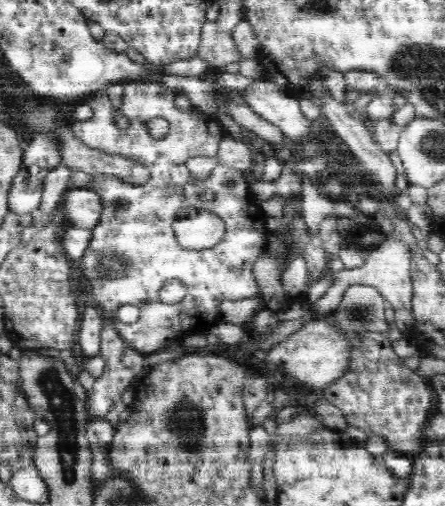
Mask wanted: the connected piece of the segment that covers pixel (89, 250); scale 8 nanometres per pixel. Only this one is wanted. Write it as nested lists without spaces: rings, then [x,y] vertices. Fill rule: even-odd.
[[[135,79],[123,83],[123,101],[118,113],[125,115],[130,121],[127,130],[118,129],[115,125],[115,110],[111,100],[104,92],[99,93],[97,99],[88,102],[88,107],[93,113],[87,120],[71,121],[68,126],[89,148],[107,153],[109,155],[123,156],[147,166],[150,171],[150,178],[146,184],[133,187],[119,178],[105,177],[93,174],[93,182],[87,189],[100,195],[103,201],[100,220],[92,227],[92,236],[86,245],[83,255],[75,263],[76,273],[89,280],[92,293],[101,306],[113,316],[113,326],[119,335],[129,344],[129,348],[138,350],[139,354],[149,355],[169,347],[169,343],[181,341],[187,335],[203,335],[205,331],[221,321],[219,305],[221,301],[237,301],[247,297],[259,296],[258,285],[253,275],[253,265],[267,247],[269,229],[265,227],[267,215],[259,213],[260,204],[257,204],[255,197],[251,197],[247,175],[238,170],[223,164],[217,164],[206,179],[197,179],[185,166],[187,160],[195,157],[218,157],[219,144],[223,137],[227,136],[226,129],[220,124],[216,116],[203,114],[195,107],[190,106],[185,110],[179,110],[173,103],[177,92],[167,89],[158,81]],[[163,117],[169,122],[169,131],[164,137],[155,139],[148,134],[146,129],[149,119]],[[211,189],[214,192],[214,200],[201,203],[197,199],[197,191]],[[185,206],[201,207],[211,213],[217,214],[223,219],[226,230],[223,239],[215,248],[208,250],[185,249],[177,243],[173,233],[173,221],[179,209]],[[179,280],[187,287],[187,297],[179,305],[167,305],[159,301],[159,291],[168,281]],[[121,305],[135,305],[139,308],[138,320],[131,324],[125,324],[117,319],[116,312]]]

